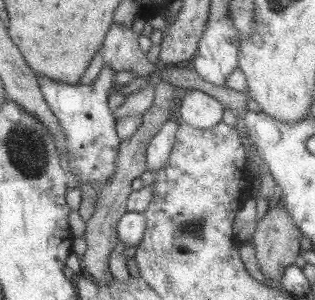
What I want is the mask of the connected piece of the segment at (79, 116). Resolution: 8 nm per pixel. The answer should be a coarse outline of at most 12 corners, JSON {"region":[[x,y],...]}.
{"region":[[35,73],[65,134],[68,175],[99,189],[120,142],[107,105],[114,73],[88,85]]}

